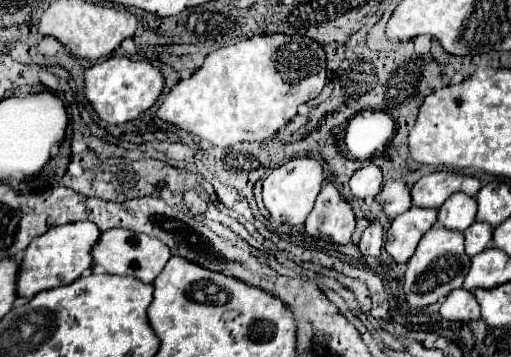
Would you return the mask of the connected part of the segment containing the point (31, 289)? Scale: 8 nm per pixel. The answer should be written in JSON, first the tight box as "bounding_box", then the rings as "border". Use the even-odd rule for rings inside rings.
{"bounding_box":[18,222,100,298],"border":[[[72,222],[64,226],[54,226],[46,234],[34,238],[26,248],[18,272],[18,296],[32,298],[42,290],[50,290],[62,284],[72,284],[76,278],[92,268],[92,248],[100,238],[100,230],[94,222]]]}

